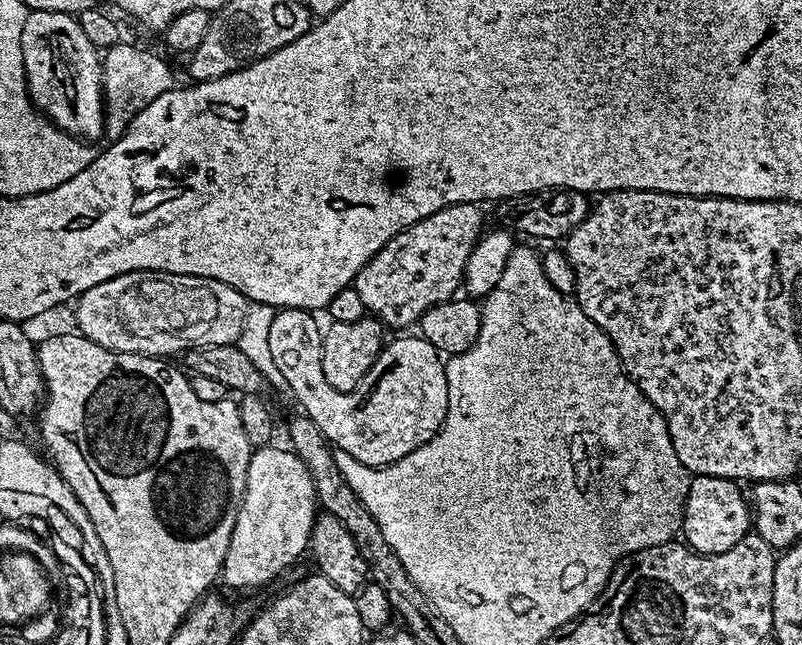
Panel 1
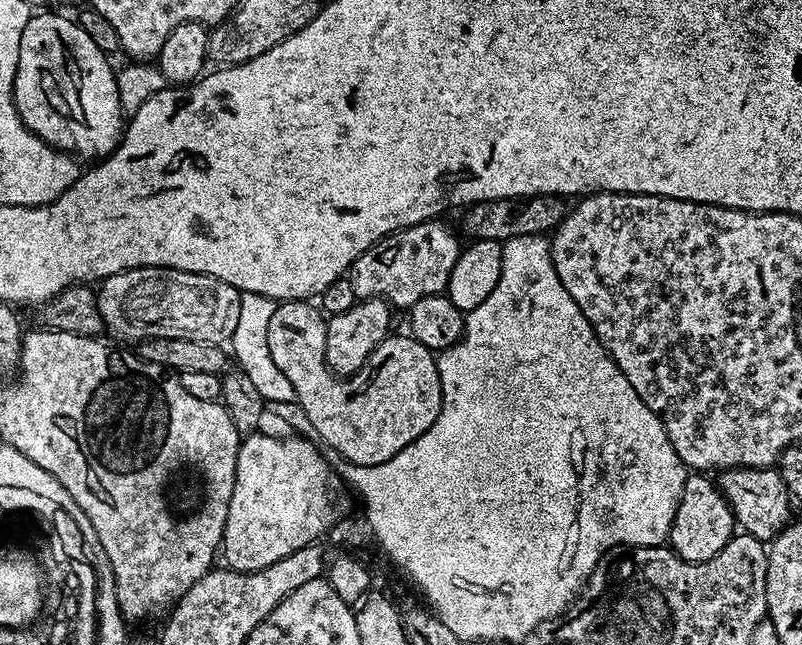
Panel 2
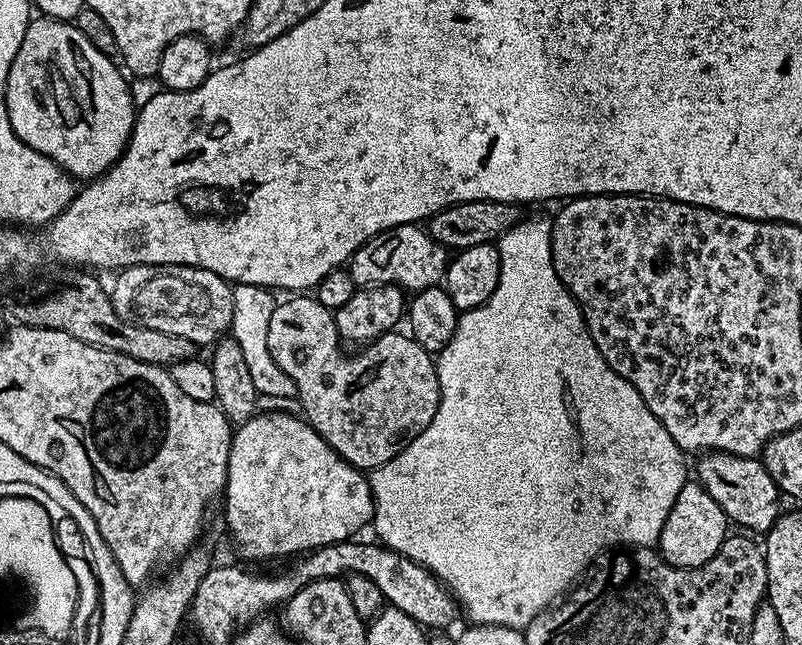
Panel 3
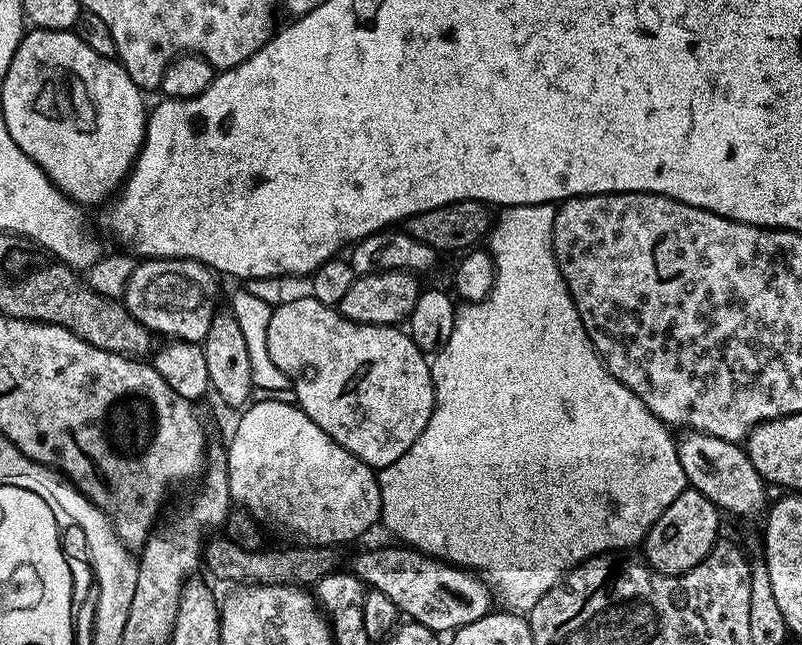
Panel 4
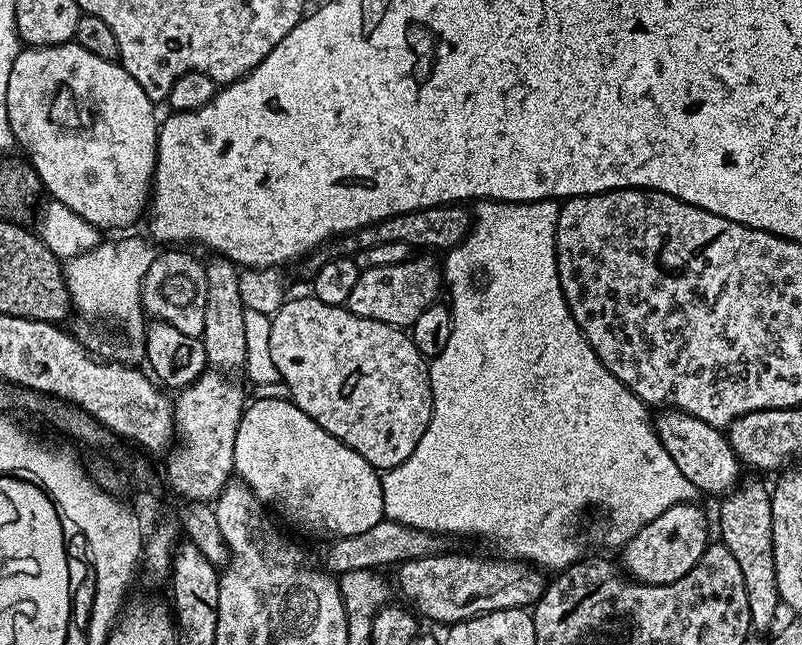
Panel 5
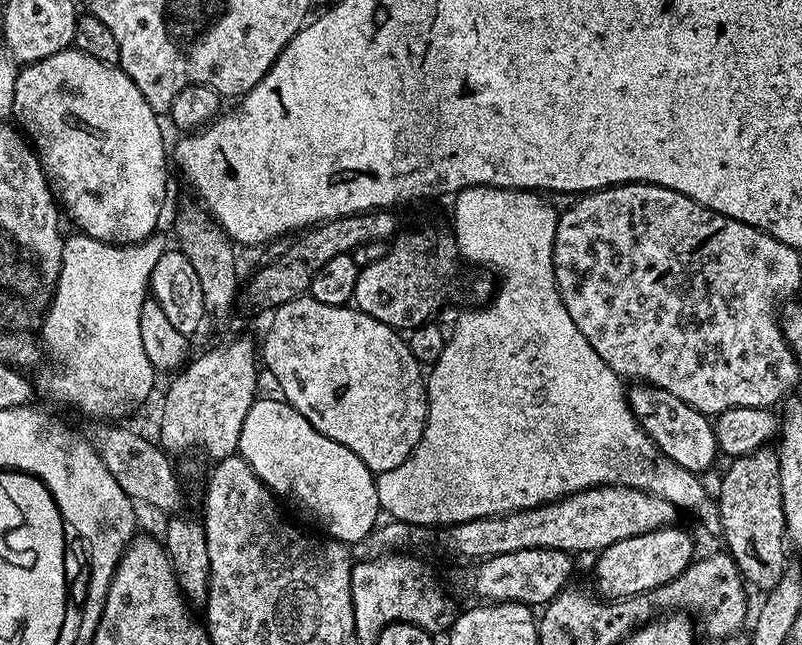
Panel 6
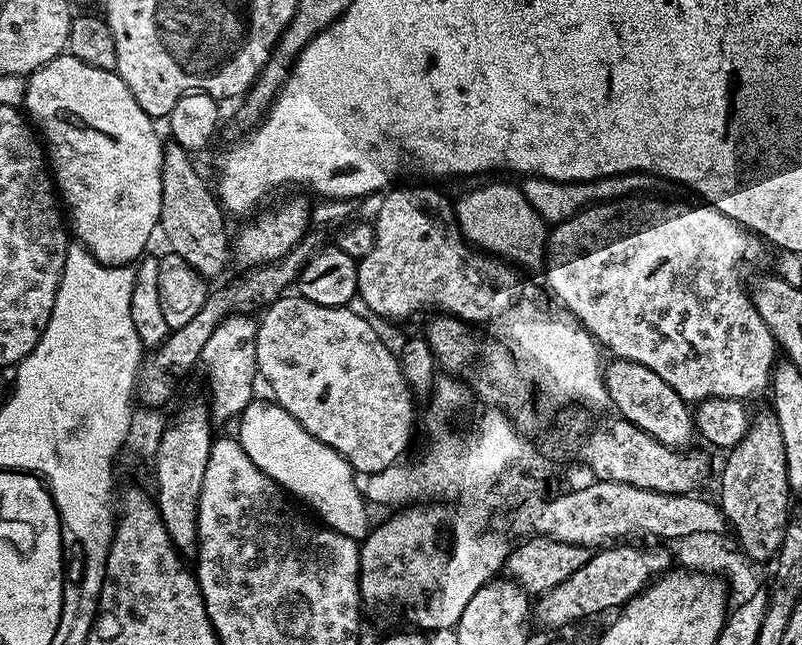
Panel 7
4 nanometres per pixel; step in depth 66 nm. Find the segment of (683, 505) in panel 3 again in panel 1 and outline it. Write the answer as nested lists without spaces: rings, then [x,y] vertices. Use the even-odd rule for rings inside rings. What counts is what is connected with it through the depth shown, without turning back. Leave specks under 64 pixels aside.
[[[692,476],[684,499],[682,540],[698,554],[722,554],[749,535],[753,523],[749,501],[740,493],[741,485],[735,480],[713,476]]]

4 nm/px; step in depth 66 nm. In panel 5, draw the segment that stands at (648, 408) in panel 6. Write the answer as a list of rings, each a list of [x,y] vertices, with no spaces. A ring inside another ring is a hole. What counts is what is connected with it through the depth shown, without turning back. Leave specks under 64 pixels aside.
[[[668,408],[661,412],[664,413],[654,420],[658,438],[662,446],[666,446],[666,454],[674,458],[678,470],[682,470],[682,474],[686,474],[686,478],[694,482],[697,493],[709,492],[710,495],[719,497],[721,494],[731,492],[741,479],[742,465],[736,459],[727,435],[721,429],[680,412],[677,408]]]

